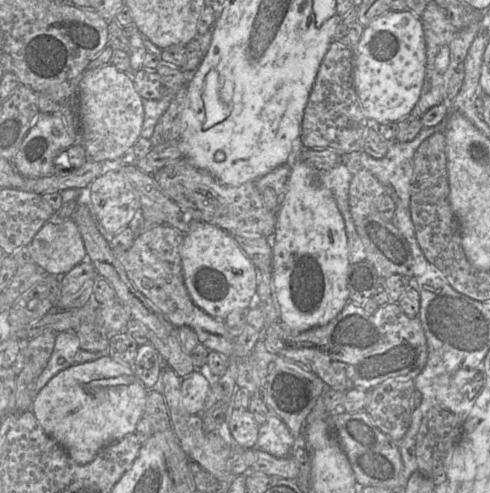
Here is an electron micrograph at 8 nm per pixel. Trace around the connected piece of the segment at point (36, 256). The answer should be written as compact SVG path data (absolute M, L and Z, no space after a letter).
M55 213L28 246L33 262L55 277L63 276L87 259L76 223L72 218L56 218Z

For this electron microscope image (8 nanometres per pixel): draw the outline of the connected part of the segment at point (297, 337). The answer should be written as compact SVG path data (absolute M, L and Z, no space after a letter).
M348 302L342 311L328 324L324 326L318 326L311 328L306 331L296 331L292 330L286 324L281 321L274 322L266 327L265 330L261 332L261 340L264 341L267 349L277 355L280 355L288 360L294 361L306 369L313 372L320 379L324 381L330 389L349 391L351 389L363 389L366 391L380 385L381 383L392 380L392 379L415 379L415 377L423 370L428 359L428 348L427 341L424 330L422 328L421 322L418 317L410 318L408 317L395 302L389 302L384 306L379 306L378 309L373 314L367 314L363 307L356 305L352 302Z

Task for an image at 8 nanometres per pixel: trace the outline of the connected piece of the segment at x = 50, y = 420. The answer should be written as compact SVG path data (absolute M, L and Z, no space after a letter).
M104 356L83 364L73 364L60 371L38 392L32 401L30 410L44 432L76 463L88 464L108 444L135 433L136 425L144 415L148 391L135 375L133 367Z

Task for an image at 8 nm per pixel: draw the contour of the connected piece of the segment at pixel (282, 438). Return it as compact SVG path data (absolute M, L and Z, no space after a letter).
M271 412L265 423L259 427L256 448L275 457L283 458L291 455L295 441L287 425Z

